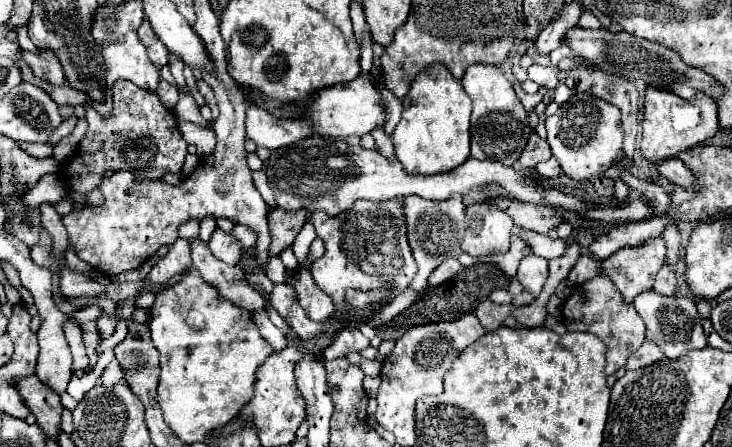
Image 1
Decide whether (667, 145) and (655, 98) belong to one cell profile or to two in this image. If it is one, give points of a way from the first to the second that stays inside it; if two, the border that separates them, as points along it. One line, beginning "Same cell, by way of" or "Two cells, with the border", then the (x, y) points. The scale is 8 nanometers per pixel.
Same cell, by way of (668, 141)

